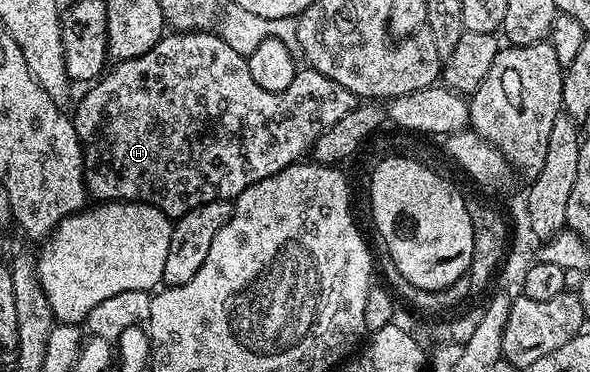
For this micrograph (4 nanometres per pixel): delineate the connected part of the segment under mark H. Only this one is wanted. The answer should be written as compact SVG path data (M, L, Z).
M195 31L192 33L167 32L167 37L155 40L144 55L136 55L119 60L118 66L107 68L97 81L89 86L90 89L82 97L78 110L73 110L72 120L76 127L76 135L82 144L82 170L86 180L89 196L102 201L142 201L146 205L164 211L167 217L177 219L184 216L192 207L200 207L204 203L213 201L230 201L245 191L252 183L260 183L260 179L268 179L290 165L301 162L307 156L308 150L314 145L322 133L332 128L334 123L340 122L344 116L352 112L360 104L359 98L352 91L340 87L328 75L320 75L320 71L309 67L302 67L295 72L292 83L284 87L284 91L264 91L252 79L248 71L246 58L242 57L224 39L214 31Z

